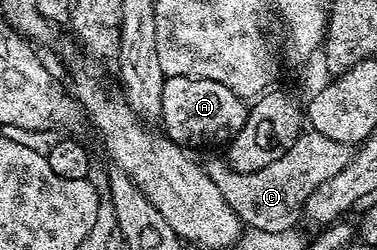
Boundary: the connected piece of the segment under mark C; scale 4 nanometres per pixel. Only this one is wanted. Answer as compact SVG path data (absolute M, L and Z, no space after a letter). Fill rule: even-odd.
M315 131L301 132L300 137L275 163L262 167L262 171L243 173L233 169L227 160L203 162L204 170L210 175L214 187L222 191L222 199L230 203L230 207L240 216L241 222L249 228L260 231L286 231L297 228L304 212L306 199L322 183L334 179L338 171L352 161L353 150L334 139L326 139L326 135Z

